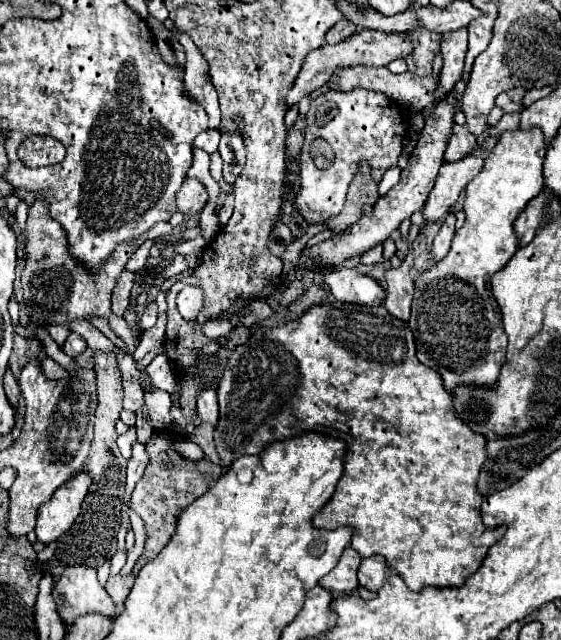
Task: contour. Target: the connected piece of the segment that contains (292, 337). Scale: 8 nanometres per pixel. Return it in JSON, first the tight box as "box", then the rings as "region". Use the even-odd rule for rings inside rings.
{"box":[214,304,504,592],"region":[[[320,304],[308,308],[298,320],[284,322],[278,326],[252,326],[250,338],[244,344],[238,344],[234,352],[228,356],[228,364],[224,368],[224,374],[218,384],[218,404],[220,404],[220,418],[214,428],[214,444],[218,450],[218,456],[222,460],[222,466],[228,468],[234,460],[238,460],[244,454],[260,454],[262,448],[268,444],[288,440],[292,436],[302,436],[306,432],[316,432],[322,436],[336,436],[346,442],[346,454],[344,454],[344,474],[336,486],[336,492],[332,494],[330,502],[318,512],[318,516],[312,518],[314,528],[328,528],[336,530],[340,526],[354,528],[354,536],[350,546],[362,556],[370,558],[380,554],[388,568],[394,570],[412,592],[418,592],[424,586],[462,586],[468,576],[472,576],[482,560],[486,558],[486,552],[492,544],[496,544],[504,536],[504,528],[488,530],[482,524],[480,516],[480,504],[484,498],[480,498],[476,490],[476,480],[480,474],[482,464],[486,462],[486,438],[482,434],[472,432],[460,418],[456,418],[456,410],[452,406],[452,396],[446,392],[440,374],[434,368],[428,368],[418,362],[416,348],[414,348],[414,336],[402,320],[396,320],[390,312],[386,312],[384,306],[356,306],[356,304]]]}

